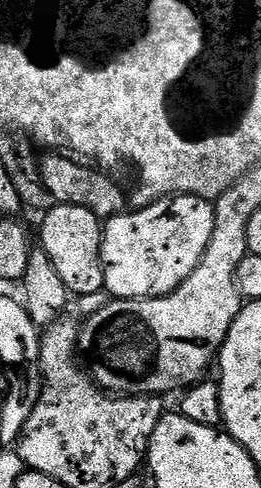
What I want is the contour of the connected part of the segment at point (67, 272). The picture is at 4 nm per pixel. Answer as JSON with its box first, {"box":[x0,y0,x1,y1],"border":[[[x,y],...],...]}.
{"box":[40,204,104,296],"border":[[[58,204],[51,206],[40,230],[41,247],[53,262],[61,282],[65,282],[68,293],[79,296],[95,296],[104,291],[103,286],[103,224],[101,220],[81,206]]]}

